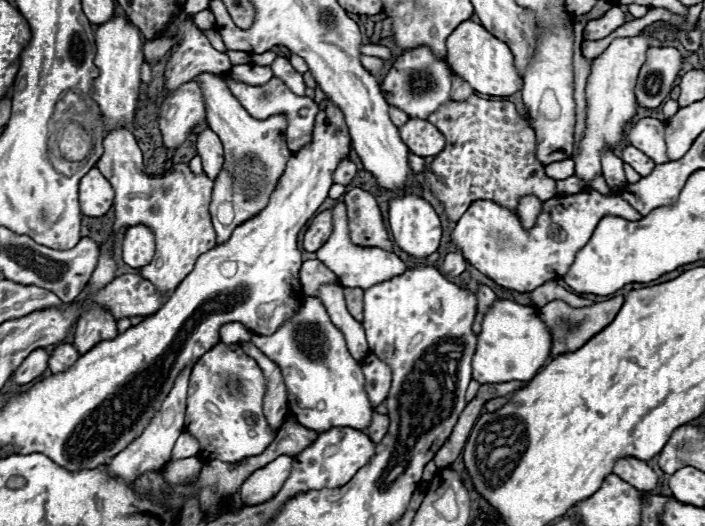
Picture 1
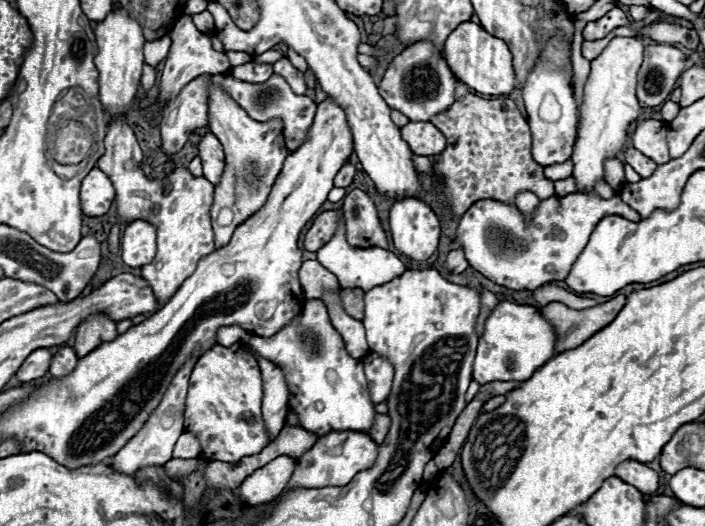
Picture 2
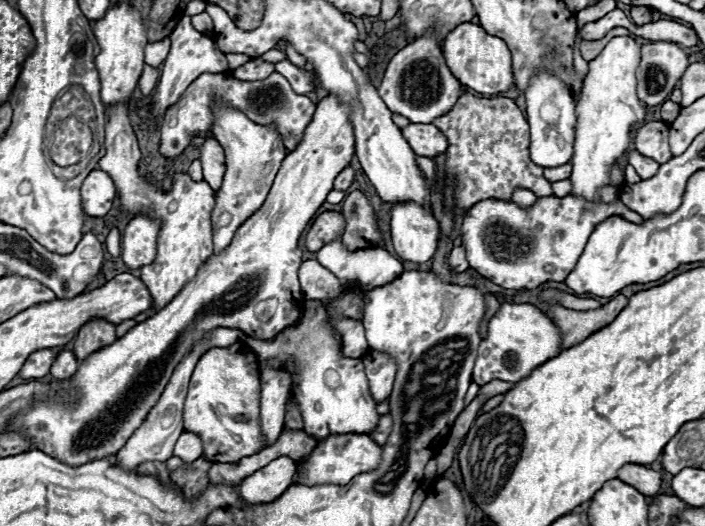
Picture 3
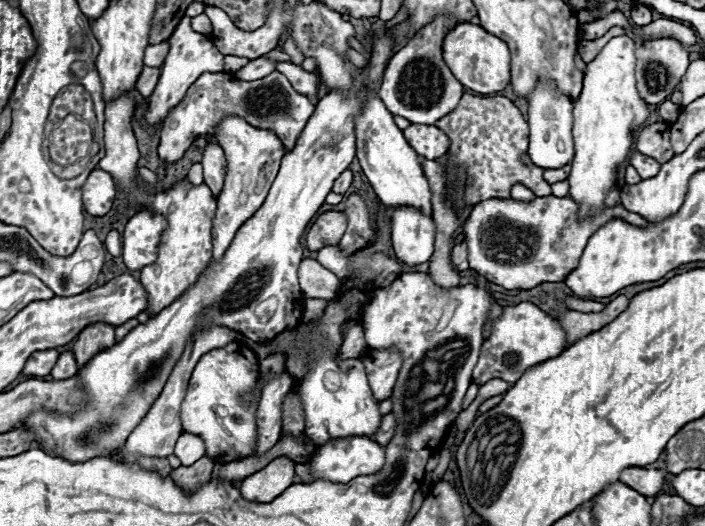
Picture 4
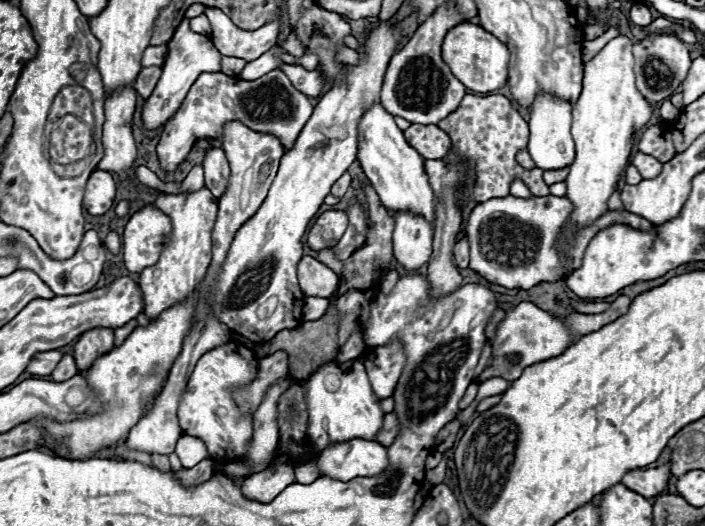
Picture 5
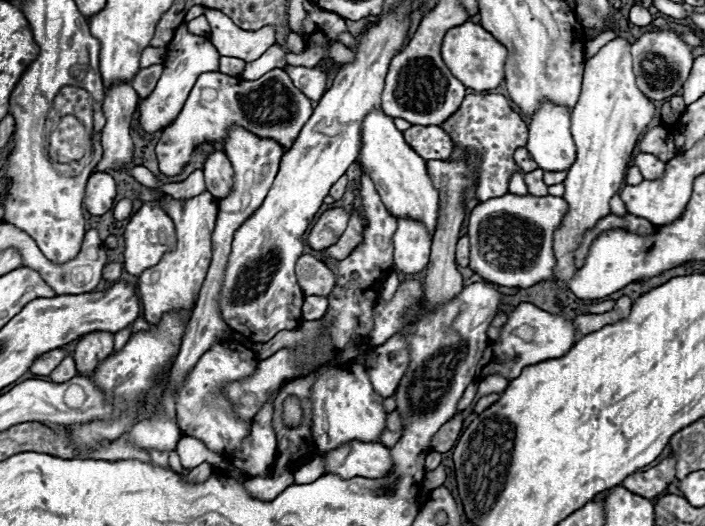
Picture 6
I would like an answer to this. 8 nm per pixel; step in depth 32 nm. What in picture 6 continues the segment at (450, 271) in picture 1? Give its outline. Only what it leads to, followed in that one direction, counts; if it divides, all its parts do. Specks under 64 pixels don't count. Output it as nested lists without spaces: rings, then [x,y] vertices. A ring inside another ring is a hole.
[[[462,236],[458,240],[458,246],[456,246],[456,264],[458,266],[468,266],[468,256],[470,256],[470,242],[468,242],[468,236]]]

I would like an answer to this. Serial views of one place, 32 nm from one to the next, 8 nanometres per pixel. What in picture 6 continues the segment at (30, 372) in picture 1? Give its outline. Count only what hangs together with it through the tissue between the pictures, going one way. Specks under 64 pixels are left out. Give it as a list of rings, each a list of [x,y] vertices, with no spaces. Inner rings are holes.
[[[62,348],[50,350],[34,360],[34,364],[30,366],[30,372],[38,374],[38,376],[48,376],[60,364],[60,360],[64,360],[64,356],[68,356],[68,352],[64,352]]]

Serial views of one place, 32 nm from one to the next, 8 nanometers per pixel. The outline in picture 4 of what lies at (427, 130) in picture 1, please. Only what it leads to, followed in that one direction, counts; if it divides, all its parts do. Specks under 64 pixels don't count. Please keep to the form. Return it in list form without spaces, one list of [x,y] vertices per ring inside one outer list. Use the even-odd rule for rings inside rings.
[[[410,124],[408,128],[404,128],[404,136],[418,156],[434,160],[448,152],[448,136],[432,124]]]

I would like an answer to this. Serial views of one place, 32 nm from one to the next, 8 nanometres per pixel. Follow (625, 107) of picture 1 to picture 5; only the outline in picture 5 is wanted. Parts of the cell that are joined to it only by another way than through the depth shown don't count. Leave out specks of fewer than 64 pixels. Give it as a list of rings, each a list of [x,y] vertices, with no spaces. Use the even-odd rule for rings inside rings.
[[[616,36],[584,66],[584,88],[572,108],[576,158],[570,164],[570,174],[566,178],[566,198],[574,204],[572,222],[576,226],[590,224],[596,216],[608,210],[606,200],[618,188],[620,176],[628,166],[636,134],[652,116],[652,106],[640,96],[634,84],[632,46],[634,42],[630,38]]]

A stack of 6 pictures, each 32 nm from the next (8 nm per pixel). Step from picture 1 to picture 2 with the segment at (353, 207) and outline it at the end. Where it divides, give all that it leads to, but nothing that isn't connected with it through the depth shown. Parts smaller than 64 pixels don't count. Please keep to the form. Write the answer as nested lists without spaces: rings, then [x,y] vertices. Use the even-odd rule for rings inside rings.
[[[352,190],[344,196],[344,218],[346,218],[346,238],[358,248],[388,248],[386,232],[380,224],[374,200],[364,190]]]

